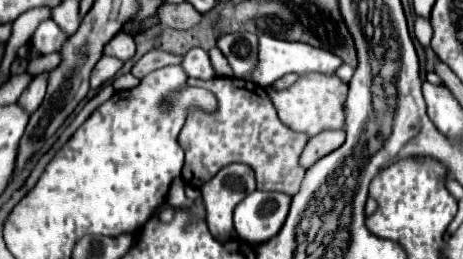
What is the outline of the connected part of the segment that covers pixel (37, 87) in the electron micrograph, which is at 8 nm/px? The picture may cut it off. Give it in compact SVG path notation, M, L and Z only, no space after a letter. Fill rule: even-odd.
M47 72L33 76L31 84L23 90L23 94L21 94L21 98L19 98L19 104L21 104L27 112L35 112L35 108L39 108L39 104L43 102L45 88L47 88L47 76L49 76Z

